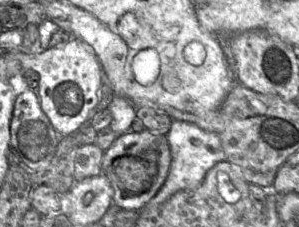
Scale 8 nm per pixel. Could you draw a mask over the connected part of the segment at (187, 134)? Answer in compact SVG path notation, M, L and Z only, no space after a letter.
M173 120L166 136L172 157L169 173L162 188L145 207L158 207L181 190L196 189L203 183L210 169L217 163L226 161L219 135L205 131L193 123Z

